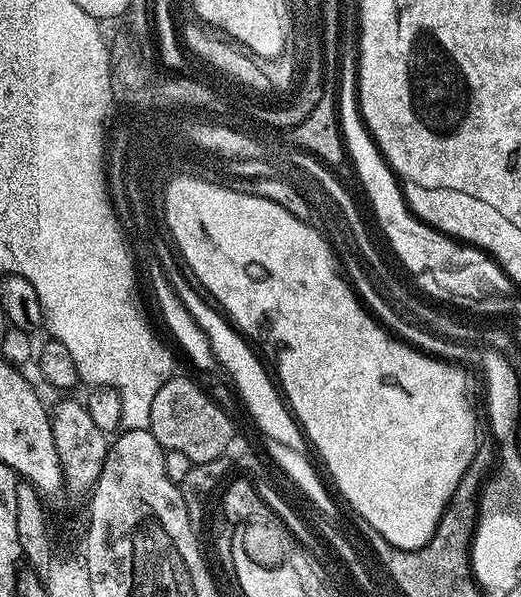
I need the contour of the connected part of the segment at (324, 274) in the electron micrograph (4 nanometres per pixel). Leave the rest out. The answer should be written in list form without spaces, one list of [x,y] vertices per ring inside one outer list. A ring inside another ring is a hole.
[[[177,177],[171,179],[164,193],[164,226],[165,229],[166,226],[170,229],[170,234],[174,237],[179,252],[182,253],[181,261],[185,263],[189,273],[196,279],[197,285],[221,307],[227,319],[251,343],[258,344],[262,334],[266,337],[262,342],[263,351],[261,350],[261,353],[267,359],[270,357],[274,361],[272,370],[285,401],[298,425],[302,427],[308,442],[318,449],[318,454],[322,457],[322,462],[326,465],[331,480],[338,485],[339,492],[346,497],[346,502],[350,505],[349,509],[364,516],[368,524],[396,548],[415,550],[423,546],[436,532],[436,524],[440,520],[452,492],[456,492],[456,484],[460,484],[468,464],[472,464],[472,456],[478,447],[479,425],[474,415],[471,395],[466,395],[465,376],[452,363],[446,362],[450,360],[431,356],[395,337],[363,305],[350,282],[340,273],[339,267],[336,265],[336,255],[326,239],[308,224],[297,219],[296,216],[292,216],[292,212],[280,208],[280,204],[273,203],[272,200],[241,194],[228,187],[217,186],[216,183],[205,182],[200,178]]]

